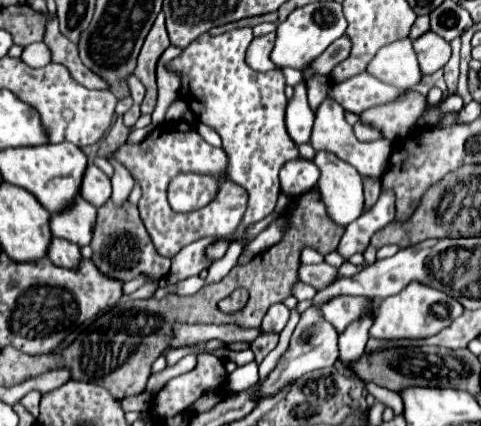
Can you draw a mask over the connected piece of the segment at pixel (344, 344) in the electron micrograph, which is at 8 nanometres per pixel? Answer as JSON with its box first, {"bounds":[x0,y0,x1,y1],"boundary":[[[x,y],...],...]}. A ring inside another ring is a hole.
{"bounds":[340,314,374,362],"boundary":[[[366,314],[358,320],[354,320],[342,334],[340,334],[340,360],[352,362],[352,358],[360,358],[360,354],[366,348],[368,342],[368,330],[372,326],[374,318],[372,314]]]}

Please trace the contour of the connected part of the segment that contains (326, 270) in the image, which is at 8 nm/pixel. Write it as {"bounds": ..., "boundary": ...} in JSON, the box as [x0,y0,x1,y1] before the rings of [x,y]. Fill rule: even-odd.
{"bounds":[298,262,336,290],"boundary":[[[320,262],[320,264],[312,264],[312,266],[300,264],[298,278],[300,278],[300,282],[310,284],[316,290],[320,290],[320,288],[326,288],[336,278],[336,268],[330,266],[328,262]]]}

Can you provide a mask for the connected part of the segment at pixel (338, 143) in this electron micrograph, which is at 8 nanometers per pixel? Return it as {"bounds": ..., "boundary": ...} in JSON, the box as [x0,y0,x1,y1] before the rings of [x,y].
{"bounds":[310,98,392,176],"boundary":[[[326,98],[320,104],[318,112],[316,112],[316,120],[314,120],[314,130],[312,130],[310,144],[314,146],[314,150],[332,152],[340,160],[352,164],[362,176],[376,176],[382,170],[382,166],[388,162],[390,154],[392,154],[392,142],[388,142],[384,138],[372,140],[372,142],[360,142],[354,136],[352,126],[344,120],[344,110],[340,110],[340,104],[338,102],[332,102],[330,98]]]}

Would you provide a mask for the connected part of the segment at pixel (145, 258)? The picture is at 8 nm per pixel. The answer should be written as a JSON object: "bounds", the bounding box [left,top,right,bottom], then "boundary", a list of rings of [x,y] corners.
{"bounds":[90,200,170,282],"boundary":[[[108,200],[104,206],[98,208],[90,248],[92,248],[92,262],[96,264],[96,268],[104,276],[120,282],[130,282],[140,274],[148,276],[150,280],[160,280],[170,270],[170,258],[160,258],[160,254],[156,254],[152,238],[148,236],[144,222],[138,216],[138,208],[128,200],[122,206],[116,206],[112,200]]]}

